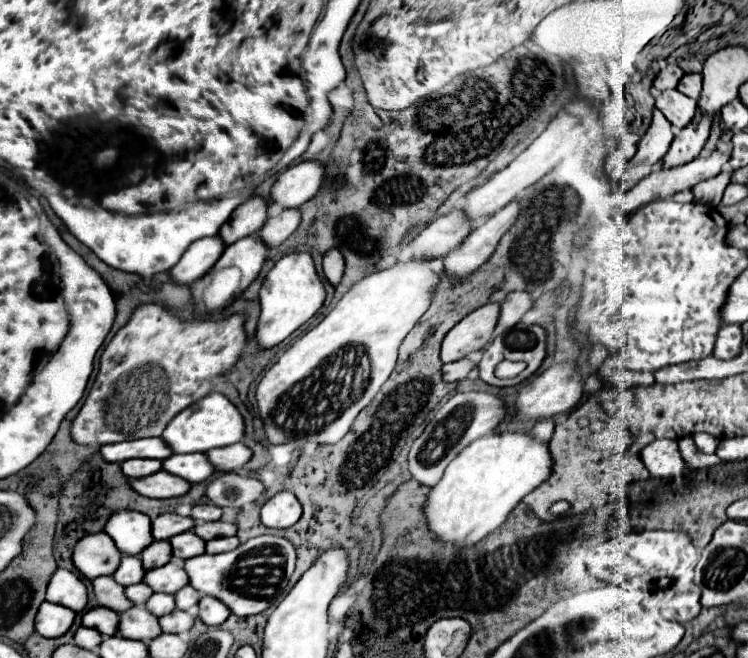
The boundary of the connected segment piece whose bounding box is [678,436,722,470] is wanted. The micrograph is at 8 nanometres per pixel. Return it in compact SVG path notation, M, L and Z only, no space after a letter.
M686 436L686 438L680 438L678 440L680 444L680 452L682 452L682 458L690 464L690 468L694 470L704 470L704 468L712 468L712 466L718 466L722 464L722 460L716 456L716 454L704 454L696 448L692 436Z

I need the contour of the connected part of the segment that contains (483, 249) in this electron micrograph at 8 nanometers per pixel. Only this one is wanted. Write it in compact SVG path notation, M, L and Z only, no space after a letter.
M520 202L504 206L500 212L490 216L482 226L478 226L462 244L458 252L450 252L444 258L444 272L454 280L460 280L474 270L478 270L496 250L500 238L512 228L520 214Z

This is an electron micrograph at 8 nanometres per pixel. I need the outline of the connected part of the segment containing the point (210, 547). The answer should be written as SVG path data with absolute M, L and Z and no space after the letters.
M232 536L232 538L216 538L216 540L206 542L206 552L208 552L208 554L230 552L230 550L234 550L238 544L240 544L240 540L238 540L236 536Z

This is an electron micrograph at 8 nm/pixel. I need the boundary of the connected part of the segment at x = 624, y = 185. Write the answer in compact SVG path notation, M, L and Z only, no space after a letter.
M654 108L652 124L650 124L648 132L642 136L636 156L626 166L624 178L620 182L620 190L622 192L630 190L640 178L650 174L650 166L654 162L658 162L660 158L664 158L672 138L674 138L672 124L666 120L666 116L658 108Z

